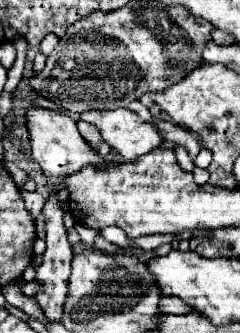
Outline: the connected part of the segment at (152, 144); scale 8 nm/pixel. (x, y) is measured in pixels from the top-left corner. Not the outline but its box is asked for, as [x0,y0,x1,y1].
[80,108,162,162]

